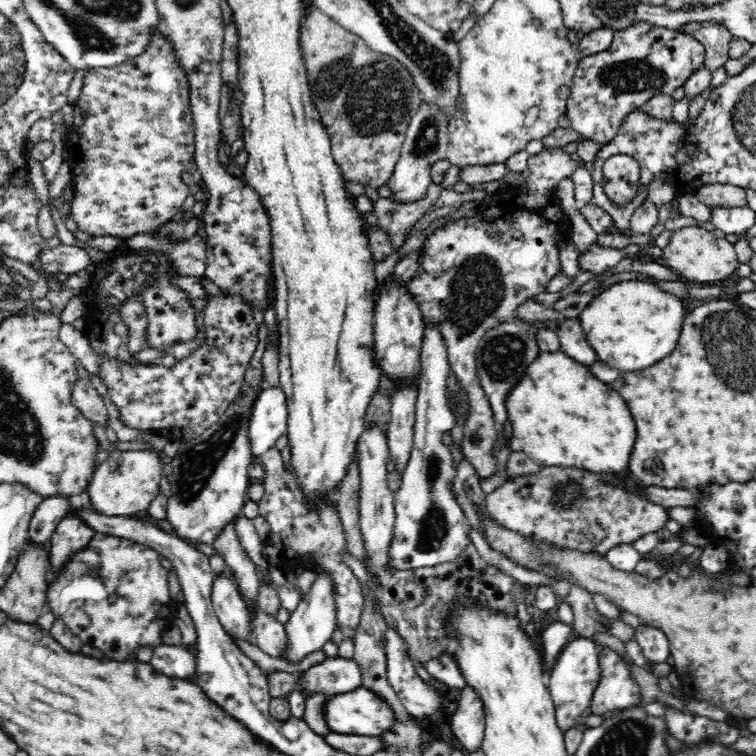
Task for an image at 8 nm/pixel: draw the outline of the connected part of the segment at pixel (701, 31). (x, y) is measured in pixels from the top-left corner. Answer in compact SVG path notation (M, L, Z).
M716 21L694 22L680 26L680 32L692 35L705 48L705 65L710 70L710 74L724 67L729 59L728 49L730 40L734 36L726 29L726 26Z

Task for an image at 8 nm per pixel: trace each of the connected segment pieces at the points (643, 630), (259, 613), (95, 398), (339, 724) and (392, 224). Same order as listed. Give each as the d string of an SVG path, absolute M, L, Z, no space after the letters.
M641 623L634 630L634 638L648 662L661 664L671 654L667 636L659 628Z
M258 606L255 608L251 625L253 626L253 642L262 652L280 659L287 656L284 648L288 646L288 637L286 637L284 623L281 623L277 617L264 613Z
M78 378L70 396L72 404L91 422L97 422L103 429L108 428L108 410L103 397L100 397L91 384Z
M361 687L329 698L322 711L328 727L334 733L380 737L389 732L397 722L392 707L388 706L376 692Z
M433 183L426 197L416 203L400 204L392 198L380 198L374 201L373 221L390 236L394 251L398 251L405 244L409 238L408 230L414 227L426 212L430 211L437 202L441 191L441 186Z

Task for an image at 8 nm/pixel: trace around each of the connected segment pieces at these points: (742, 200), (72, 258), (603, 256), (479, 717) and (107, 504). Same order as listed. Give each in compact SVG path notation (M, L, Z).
M708 184L697 188L694 195L709 209L739 208L748 206L746 192L730 184Z
M61 243L56 248L44 250L40 256L40 264L46 273L63 272L70 275L87 270L87 266L93 263L87 250Z
M595 243L589 252L579 256L579 268L582 271L588 270L593 276L599 275L616 266L621 260L636 258L634 252L638 253L638 246L632 246L632 244L622 250L617 250L616 248L603 248Z
M465 687L461 695L458 707L450 719L450 730L465 750L474 752L481 748L485 736L486 716L478 692Z
M115 448L112 454L97 466L87 486L93 510L106 516L125 517L147 510L150 502L160 493L160 476L164 469L161 454L164 452L158 452L153 448L148 451Z

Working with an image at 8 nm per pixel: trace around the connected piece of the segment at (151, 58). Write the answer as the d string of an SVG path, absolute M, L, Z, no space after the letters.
M155 31L150 36L150 44L146 46L146 50L142 54L138 54L138 56L134 56L134 58L130 58L130 60L126 60L126 62L122 62L122 64L112 68L87 69L83 77L81 95L74 102L73 125L67 127L67 140L64 145L64 160L69 165L71 180L75 186L71 213L79 232L86 232L86 234L91 234L95 237L107 234L116 238L122 245L128 238L137 234L163 235L161 228L172 224L183 212L184 202L189 196L189 188L184 182L184 174L190 174L190 178L197 183L201 181L200 171L198 171L195 163L195 132L189 94L189 82L184 69L180 66L176 55L173 53L172 45L159 31Z

